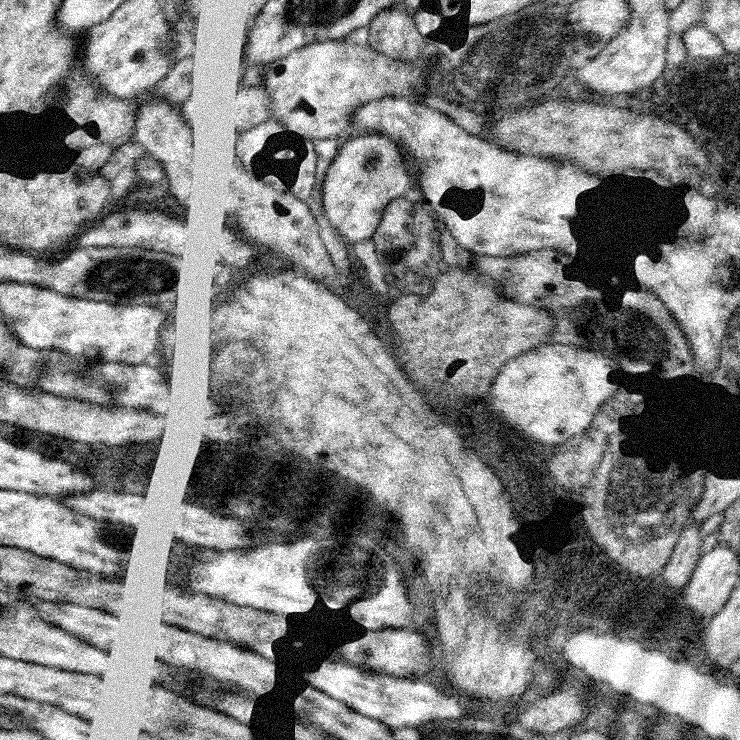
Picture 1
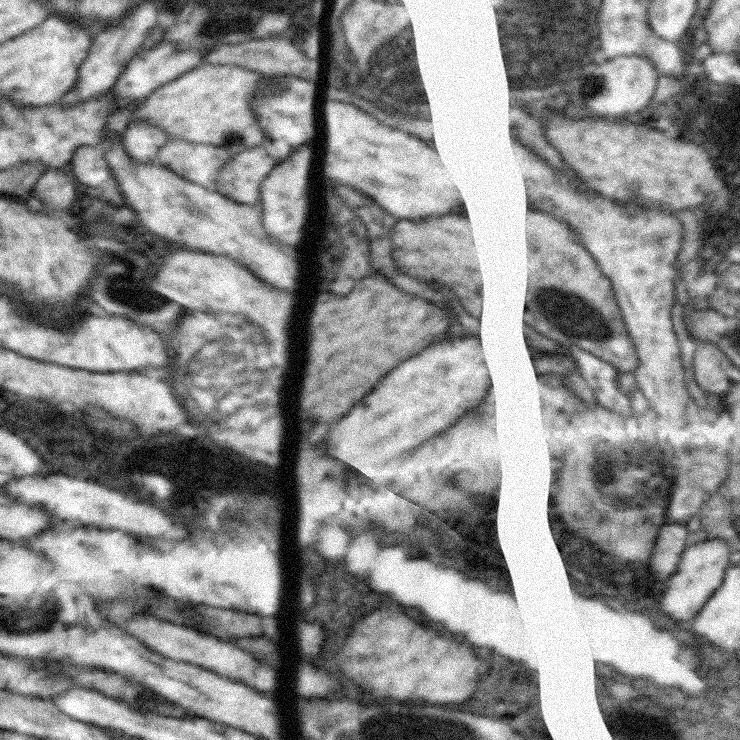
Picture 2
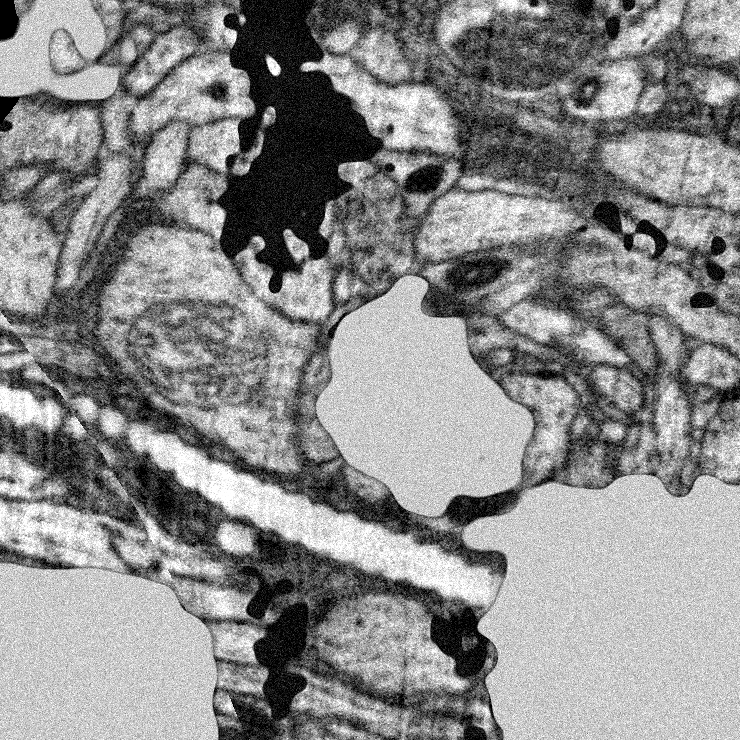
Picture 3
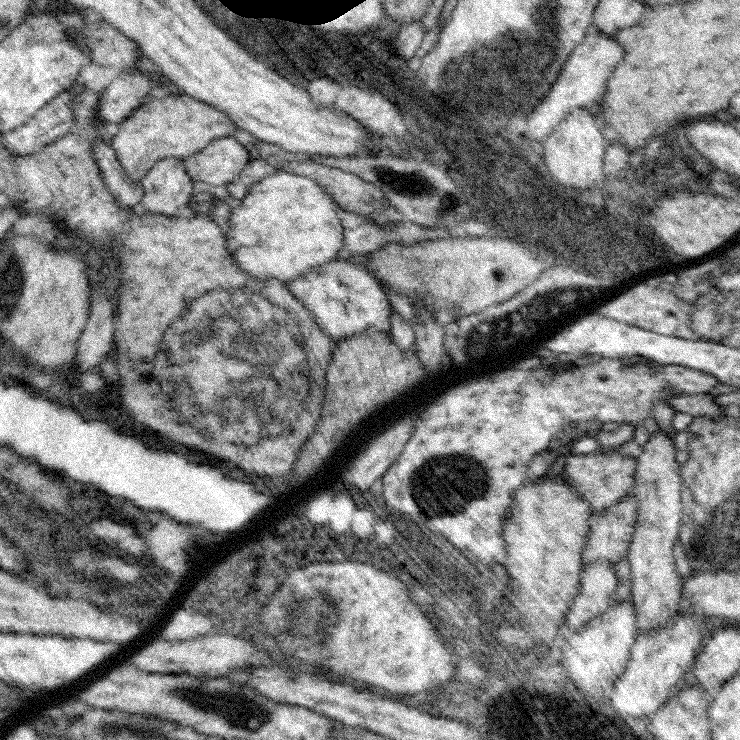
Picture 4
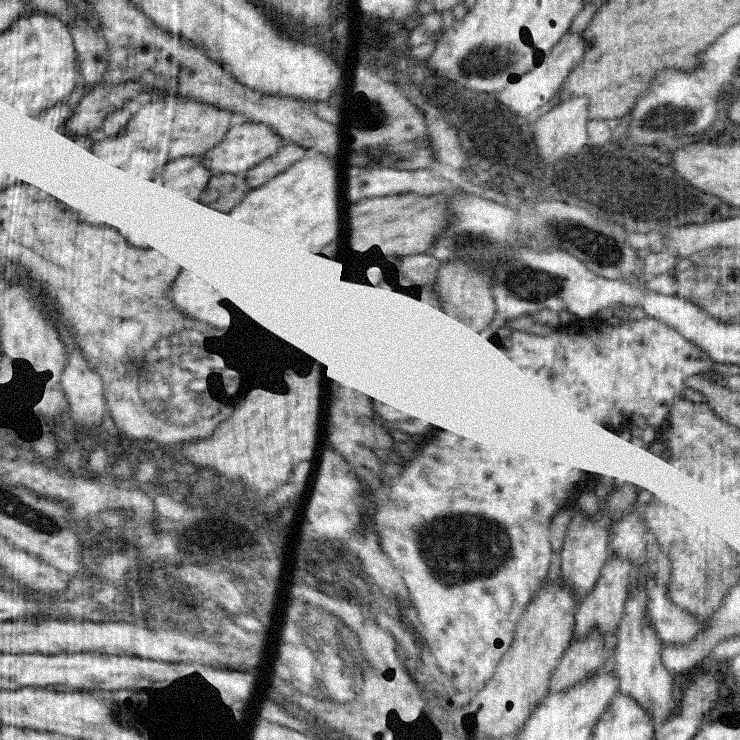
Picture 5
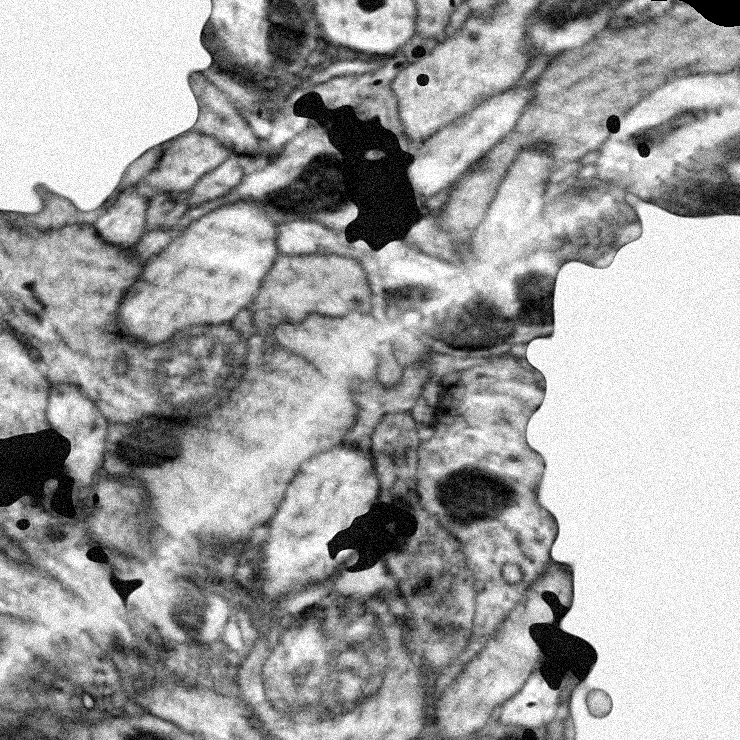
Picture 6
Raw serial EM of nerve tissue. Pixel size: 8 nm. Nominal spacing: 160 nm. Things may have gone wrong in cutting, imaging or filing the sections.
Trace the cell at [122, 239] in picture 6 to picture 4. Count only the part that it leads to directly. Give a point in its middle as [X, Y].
[168, 187]

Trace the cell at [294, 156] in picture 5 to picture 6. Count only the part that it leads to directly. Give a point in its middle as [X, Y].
[228, 175]

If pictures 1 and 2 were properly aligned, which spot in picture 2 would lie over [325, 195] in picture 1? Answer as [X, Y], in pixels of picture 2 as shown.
[290, 197]

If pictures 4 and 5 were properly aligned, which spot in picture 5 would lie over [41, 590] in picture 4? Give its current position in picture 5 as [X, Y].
[47, 563]

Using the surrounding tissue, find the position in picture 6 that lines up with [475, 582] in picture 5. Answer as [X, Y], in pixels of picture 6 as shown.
[493, 527]

